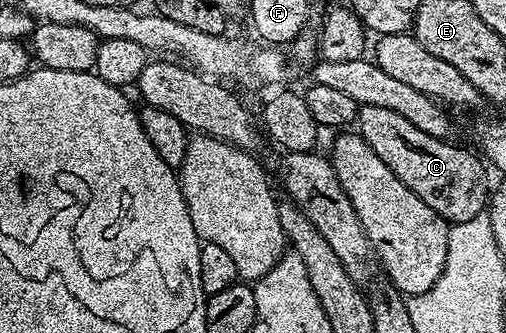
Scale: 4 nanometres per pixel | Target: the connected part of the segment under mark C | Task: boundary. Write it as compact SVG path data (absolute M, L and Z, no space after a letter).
M377 105L359 108L358 133L378 153L386 169L449 224L470 223L485 214L490 203L490 186L484 172L485 160L475 150L467 151L464 147L455 147L452 141L422 133L400 113Z

